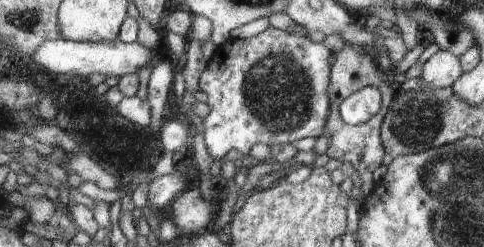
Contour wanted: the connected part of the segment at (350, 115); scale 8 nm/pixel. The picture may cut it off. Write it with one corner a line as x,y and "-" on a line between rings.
366,86
342,102
340,115
347,124
363,124
381,110
381,105
381,91
375,87

